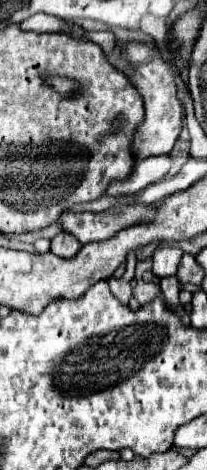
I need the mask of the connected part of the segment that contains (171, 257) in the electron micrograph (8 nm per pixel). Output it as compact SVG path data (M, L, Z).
M162 246L154 252L154 274L164 278L164 276L174 276L178 270L178 264L182 260L182 250L172 248L172 246Z

